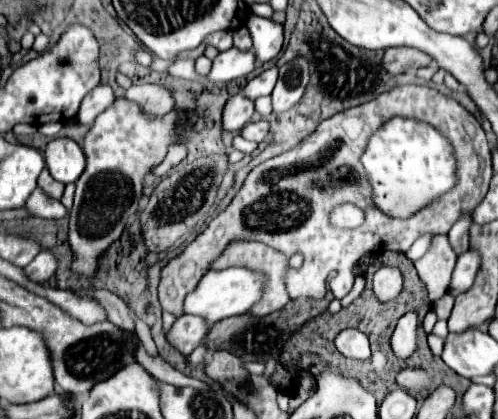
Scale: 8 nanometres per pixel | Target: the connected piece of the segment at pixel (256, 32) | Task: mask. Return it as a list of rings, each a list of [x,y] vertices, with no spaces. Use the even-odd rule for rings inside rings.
[[[250,17],[246,27],[250,29],[250,37],[254,41],[254,55],[258,63],[272,61],[282,49],[282,25],[264,19],[264,17]]]

